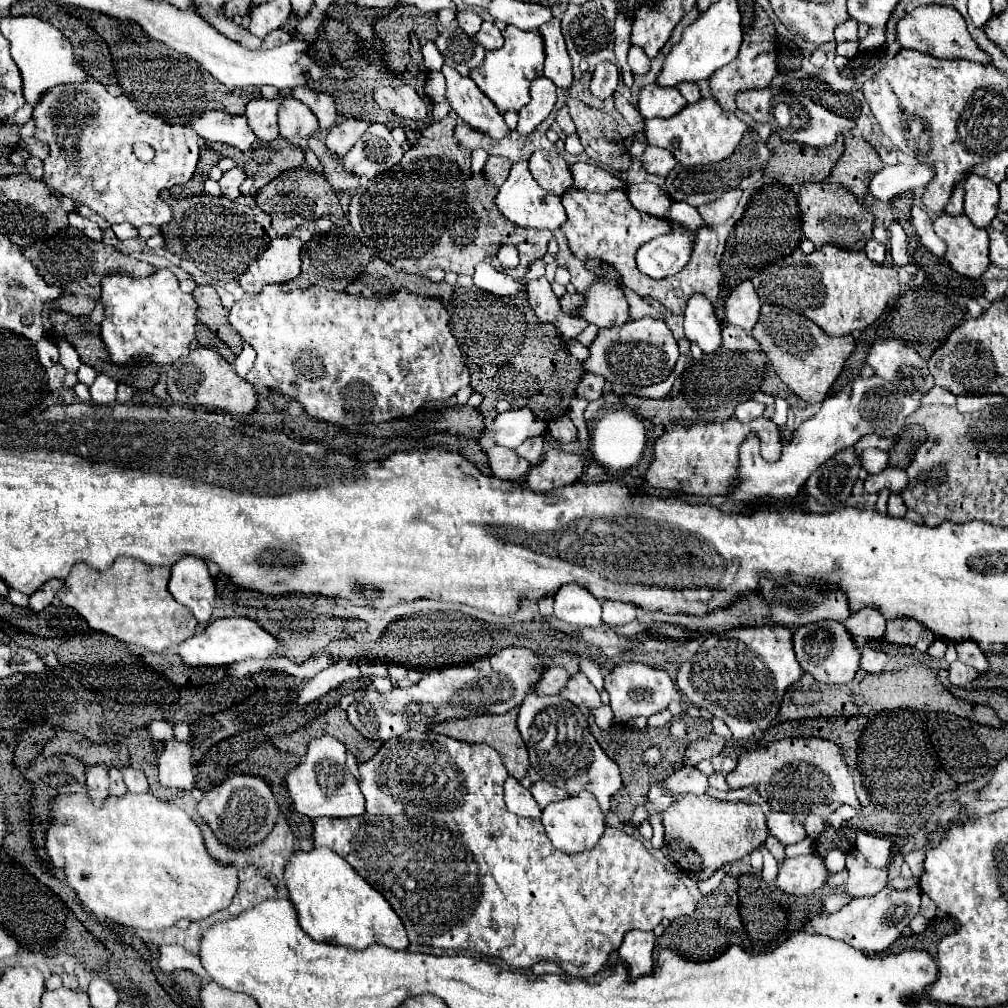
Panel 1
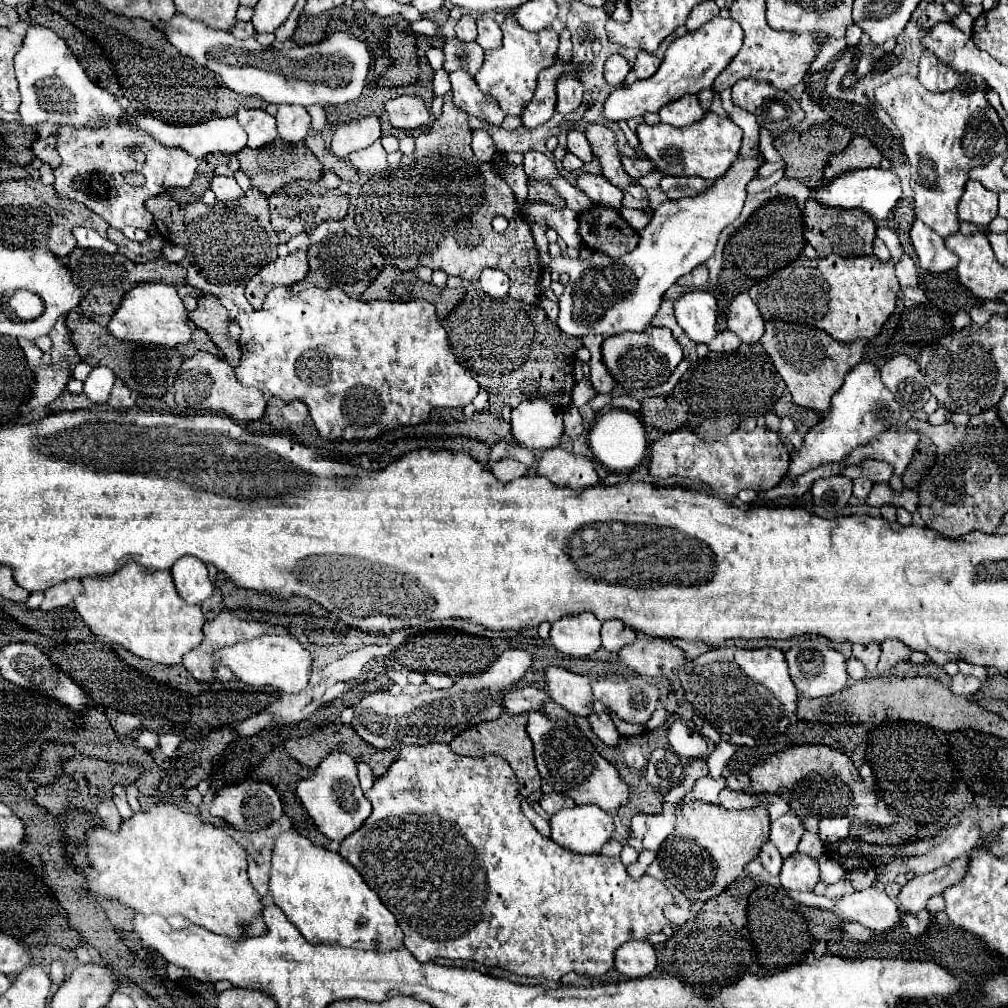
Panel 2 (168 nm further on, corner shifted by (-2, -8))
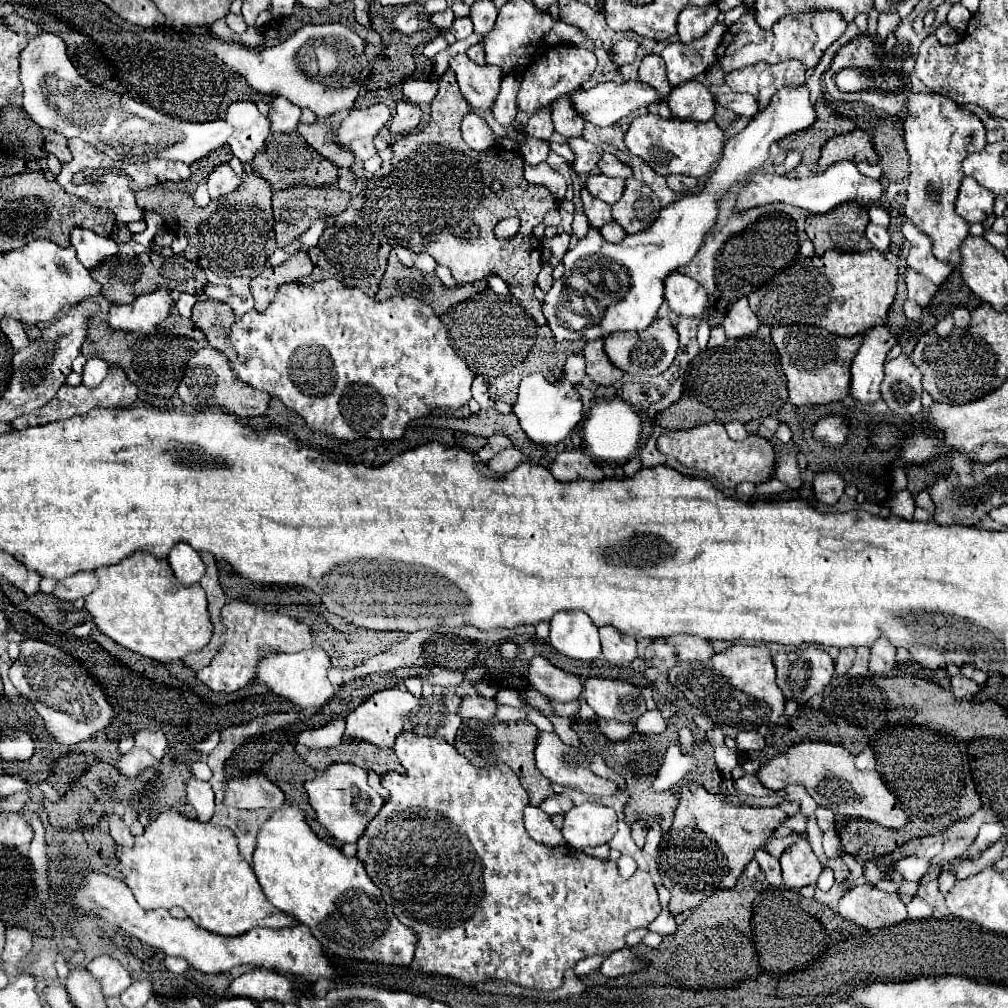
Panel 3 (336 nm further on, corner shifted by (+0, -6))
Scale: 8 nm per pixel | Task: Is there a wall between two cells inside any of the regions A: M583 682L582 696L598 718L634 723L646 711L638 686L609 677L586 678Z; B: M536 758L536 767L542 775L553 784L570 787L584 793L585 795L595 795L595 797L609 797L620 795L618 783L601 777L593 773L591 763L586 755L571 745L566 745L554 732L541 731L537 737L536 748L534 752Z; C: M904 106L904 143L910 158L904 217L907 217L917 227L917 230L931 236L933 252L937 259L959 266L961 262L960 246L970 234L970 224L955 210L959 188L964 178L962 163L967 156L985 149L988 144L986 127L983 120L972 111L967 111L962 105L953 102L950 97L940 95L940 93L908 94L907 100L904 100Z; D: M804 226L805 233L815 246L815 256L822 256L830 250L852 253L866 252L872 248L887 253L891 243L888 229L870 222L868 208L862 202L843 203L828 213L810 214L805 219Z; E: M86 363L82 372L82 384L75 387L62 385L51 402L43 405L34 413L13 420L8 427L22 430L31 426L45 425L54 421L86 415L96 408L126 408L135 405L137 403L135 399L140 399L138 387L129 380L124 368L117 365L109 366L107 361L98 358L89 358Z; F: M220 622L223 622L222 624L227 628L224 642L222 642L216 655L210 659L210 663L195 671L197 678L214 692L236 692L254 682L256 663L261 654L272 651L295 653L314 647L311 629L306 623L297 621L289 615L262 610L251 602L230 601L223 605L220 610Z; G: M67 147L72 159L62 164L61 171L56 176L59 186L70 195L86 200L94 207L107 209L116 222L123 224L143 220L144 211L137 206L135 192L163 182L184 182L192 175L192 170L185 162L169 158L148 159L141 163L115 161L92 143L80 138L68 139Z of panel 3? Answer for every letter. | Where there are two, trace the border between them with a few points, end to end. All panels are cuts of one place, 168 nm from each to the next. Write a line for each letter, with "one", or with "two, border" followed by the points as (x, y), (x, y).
A: one
B: one
C: one
D: two, border (870, 222), (865, 227), (865, 235), (873, 247)
E: two, border (110, 366), (98, 385), (89, 388), (81, 384)
F: one
G: one

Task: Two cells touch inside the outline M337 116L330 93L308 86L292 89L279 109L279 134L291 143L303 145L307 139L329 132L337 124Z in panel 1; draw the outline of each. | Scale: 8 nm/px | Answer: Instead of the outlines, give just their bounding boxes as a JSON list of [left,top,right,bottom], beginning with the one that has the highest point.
[[289,86,338,133],[278,93,319,145]]

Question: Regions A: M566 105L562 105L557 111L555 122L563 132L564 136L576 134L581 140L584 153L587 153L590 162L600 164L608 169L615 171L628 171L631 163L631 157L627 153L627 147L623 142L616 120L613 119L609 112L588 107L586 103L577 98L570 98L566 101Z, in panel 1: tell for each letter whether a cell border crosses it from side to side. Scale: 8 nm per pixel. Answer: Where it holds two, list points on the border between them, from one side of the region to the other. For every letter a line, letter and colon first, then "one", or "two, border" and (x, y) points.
A: two, border (566, 105), (570, 119), (576, 133)

